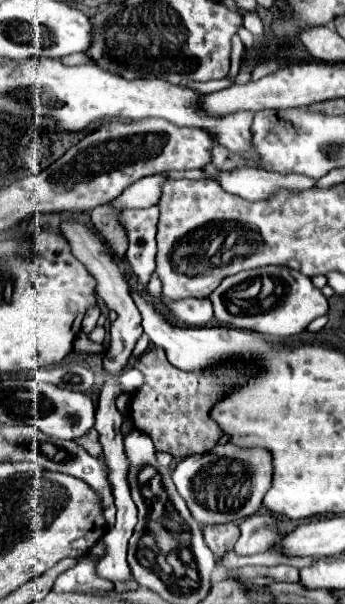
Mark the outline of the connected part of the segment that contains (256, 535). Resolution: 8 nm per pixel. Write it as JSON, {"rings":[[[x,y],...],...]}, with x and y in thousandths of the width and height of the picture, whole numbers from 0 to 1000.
{"rings":[[[736,851],[713,858],[690,874],[696,874],[696,894],[678,904],[678,914],[690,921],[771,914],[788,907],[800,894],[812,894],[794,858],[777,851]]]}

